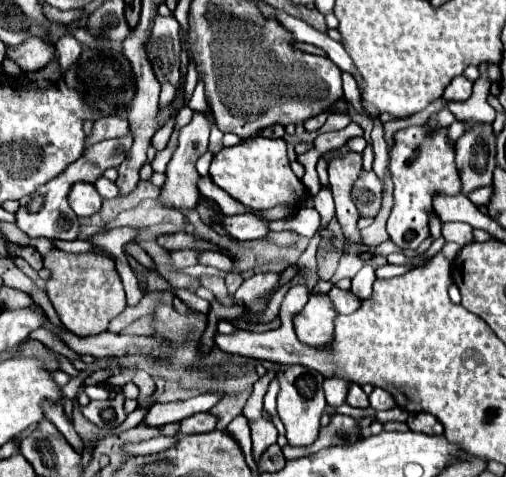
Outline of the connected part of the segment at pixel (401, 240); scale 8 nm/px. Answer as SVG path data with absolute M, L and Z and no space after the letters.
M420 125L396 131L394 143L390 147L390 173L394 181L394 207L388 217L388 235L402 249L416 249L424 239L428 239L430 219L438 217L432 205L434 197L462 193L462 179L456 167L456 145L448 141L448 127L430 129L428 125Z

